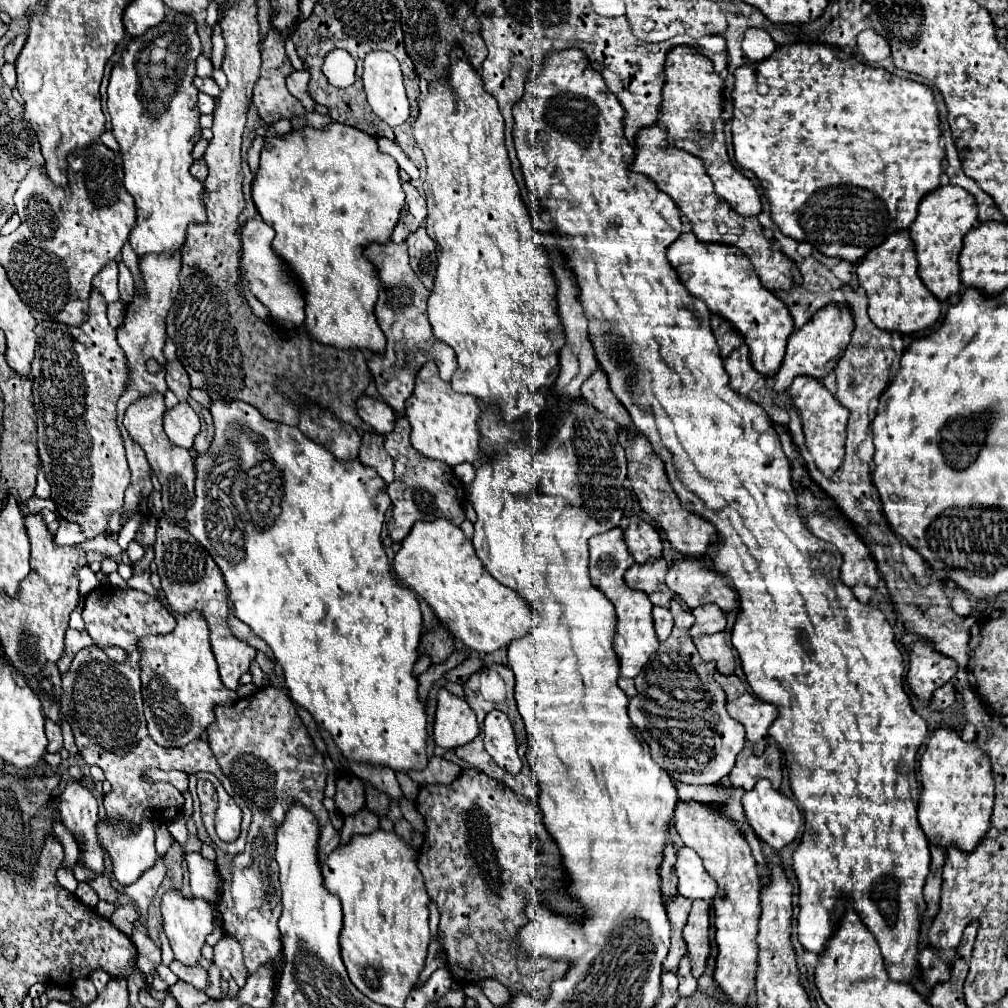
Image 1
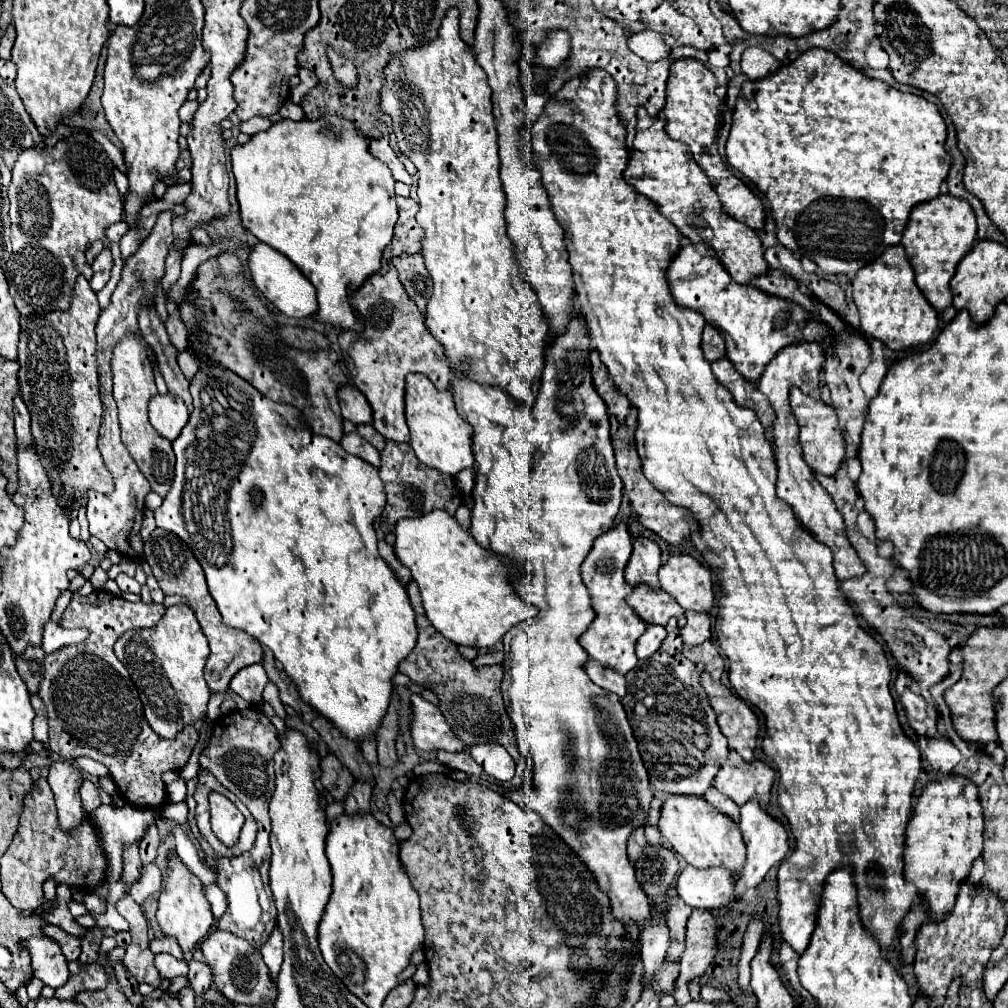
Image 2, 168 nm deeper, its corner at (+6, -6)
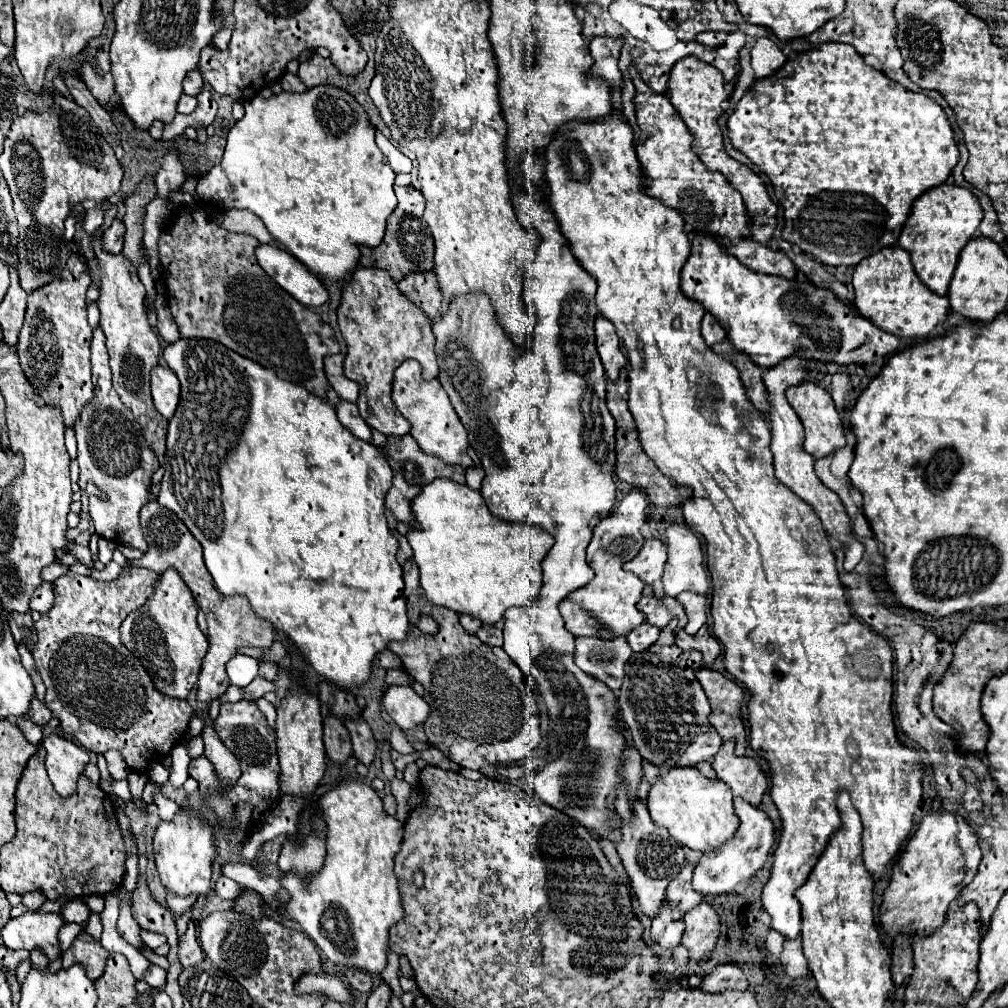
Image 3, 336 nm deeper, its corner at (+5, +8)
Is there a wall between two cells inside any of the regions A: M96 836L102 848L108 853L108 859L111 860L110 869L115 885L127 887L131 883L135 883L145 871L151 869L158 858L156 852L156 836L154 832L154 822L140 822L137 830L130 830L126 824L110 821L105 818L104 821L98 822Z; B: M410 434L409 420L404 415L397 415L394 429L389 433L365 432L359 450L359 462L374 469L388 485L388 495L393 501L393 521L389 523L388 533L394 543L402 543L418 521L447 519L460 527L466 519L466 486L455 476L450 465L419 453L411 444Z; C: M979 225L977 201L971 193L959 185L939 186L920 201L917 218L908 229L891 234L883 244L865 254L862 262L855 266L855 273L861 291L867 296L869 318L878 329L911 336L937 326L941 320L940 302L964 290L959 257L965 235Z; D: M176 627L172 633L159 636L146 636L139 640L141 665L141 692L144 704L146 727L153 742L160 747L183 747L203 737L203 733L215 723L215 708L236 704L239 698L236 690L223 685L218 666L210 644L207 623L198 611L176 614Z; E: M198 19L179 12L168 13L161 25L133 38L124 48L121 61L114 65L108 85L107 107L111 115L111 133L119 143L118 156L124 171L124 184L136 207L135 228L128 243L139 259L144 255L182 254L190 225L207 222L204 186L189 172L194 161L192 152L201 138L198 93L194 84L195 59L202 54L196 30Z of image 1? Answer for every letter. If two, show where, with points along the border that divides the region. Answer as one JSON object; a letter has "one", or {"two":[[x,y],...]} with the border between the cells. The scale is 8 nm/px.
{"A":"one","B":{"two":[[384,434],[383,446],[393,462],[393,479],[390,485]]},"C":{"two":[[908,229],[917,261],[918,276],[928,290],[940,301]]},"D":"one","E":"one"}

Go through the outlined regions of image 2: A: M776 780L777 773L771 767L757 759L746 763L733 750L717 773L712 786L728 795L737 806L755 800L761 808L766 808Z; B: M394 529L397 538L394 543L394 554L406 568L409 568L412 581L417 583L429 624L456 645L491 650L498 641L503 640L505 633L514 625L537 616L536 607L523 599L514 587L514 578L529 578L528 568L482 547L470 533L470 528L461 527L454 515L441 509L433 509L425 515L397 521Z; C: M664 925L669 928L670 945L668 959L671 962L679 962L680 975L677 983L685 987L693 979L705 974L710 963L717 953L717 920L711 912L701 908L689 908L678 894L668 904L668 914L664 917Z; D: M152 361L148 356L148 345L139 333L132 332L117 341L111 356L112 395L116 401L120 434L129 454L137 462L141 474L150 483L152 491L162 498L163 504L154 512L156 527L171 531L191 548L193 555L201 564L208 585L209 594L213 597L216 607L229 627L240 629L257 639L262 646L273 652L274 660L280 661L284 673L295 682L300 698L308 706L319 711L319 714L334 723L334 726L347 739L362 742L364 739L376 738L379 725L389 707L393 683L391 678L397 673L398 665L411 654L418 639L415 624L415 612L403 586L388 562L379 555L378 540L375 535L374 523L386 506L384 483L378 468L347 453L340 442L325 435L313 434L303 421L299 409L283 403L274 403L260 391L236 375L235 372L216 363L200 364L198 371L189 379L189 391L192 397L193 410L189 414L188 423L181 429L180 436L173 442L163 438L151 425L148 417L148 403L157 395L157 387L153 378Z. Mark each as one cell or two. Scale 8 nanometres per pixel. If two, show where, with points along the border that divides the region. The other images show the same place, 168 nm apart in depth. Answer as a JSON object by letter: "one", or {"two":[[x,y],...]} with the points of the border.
{"A":"one","B":"one","C":{"two":[[692,908],[685,924],[684,951],[679,961]]},"D":{"two":[[172,442],[174,474],[171,487],[164,497]]}}

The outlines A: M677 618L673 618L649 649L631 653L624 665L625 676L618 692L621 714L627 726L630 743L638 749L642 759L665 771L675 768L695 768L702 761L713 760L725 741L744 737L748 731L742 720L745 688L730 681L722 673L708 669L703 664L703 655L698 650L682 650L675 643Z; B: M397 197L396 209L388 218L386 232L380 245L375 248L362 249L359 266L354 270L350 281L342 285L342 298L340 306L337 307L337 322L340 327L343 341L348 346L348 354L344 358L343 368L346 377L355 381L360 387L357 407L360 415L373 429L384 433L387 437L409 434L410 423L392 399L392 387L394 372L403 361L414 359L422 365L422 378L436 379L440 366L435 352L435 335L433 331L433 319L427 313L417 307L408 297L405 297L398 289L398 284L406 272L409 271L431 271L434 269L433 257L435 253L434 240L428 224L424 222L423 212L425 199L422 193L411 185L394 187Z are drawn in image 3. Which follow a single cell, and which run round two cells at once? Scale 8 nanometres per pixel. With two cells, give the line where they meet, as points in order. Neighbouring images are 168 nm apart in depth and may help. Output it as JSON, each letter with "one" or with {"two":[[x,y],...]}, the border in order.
{"A":{"two":[[703,665],[694,673],[710,705],[709,721],[724,741]]},"B":{"two":[[359,266],[382,268],[396,282]]}}

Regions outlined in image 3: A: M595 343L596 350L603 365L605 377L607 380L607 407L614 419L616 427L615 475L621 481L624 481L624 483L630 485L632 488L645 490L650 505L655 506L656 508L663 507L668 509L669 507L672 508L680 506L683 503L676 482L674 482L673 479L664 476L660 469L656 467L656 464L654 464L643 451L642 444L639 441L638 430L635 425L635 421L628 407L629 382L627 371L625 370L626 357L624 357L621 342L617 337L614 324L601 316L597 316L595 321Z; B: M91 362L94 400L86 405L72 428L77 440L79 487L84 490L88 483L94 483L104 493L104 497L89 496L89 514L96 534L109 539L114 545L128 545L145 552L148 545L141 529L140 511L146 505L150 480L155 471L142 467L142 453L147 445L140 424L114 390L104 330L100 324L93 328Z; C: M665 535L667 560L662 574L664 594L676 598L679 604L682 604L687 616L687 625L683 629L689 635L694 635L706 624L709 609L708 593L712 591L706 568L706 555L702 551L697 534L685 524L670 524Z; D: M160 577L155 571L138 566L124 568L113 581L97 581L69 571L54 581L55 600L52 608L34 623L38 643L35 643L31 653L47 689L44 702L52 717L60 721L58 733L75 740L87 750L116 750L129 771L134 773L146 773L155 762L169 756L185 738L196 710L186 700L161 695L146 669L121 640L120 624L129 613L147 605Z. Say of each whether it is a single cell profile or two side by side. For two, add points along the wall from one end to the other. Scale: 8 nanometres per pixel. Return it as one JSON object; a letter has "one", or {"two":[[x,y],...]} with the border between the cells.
{"A":{"two":[[624,368],[620,371],[615,382],[607,381]]},"B":"one","C":{"two":[[707,595],[685,590],[674,597]]},"D":"one"}

